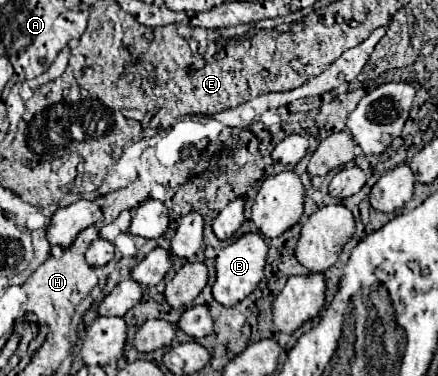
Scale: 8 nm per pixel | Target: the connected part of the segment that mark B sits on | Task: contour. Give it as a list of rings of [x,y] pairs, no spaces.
[[[243,234],[239,240],[229,244],[227,248],[223,248],[215,260],[217,280],[213,284],[213,298],[223,306],[235,306],[243,298],[247,298],[263,278],[267,250],[269,248],[261,234]]]

